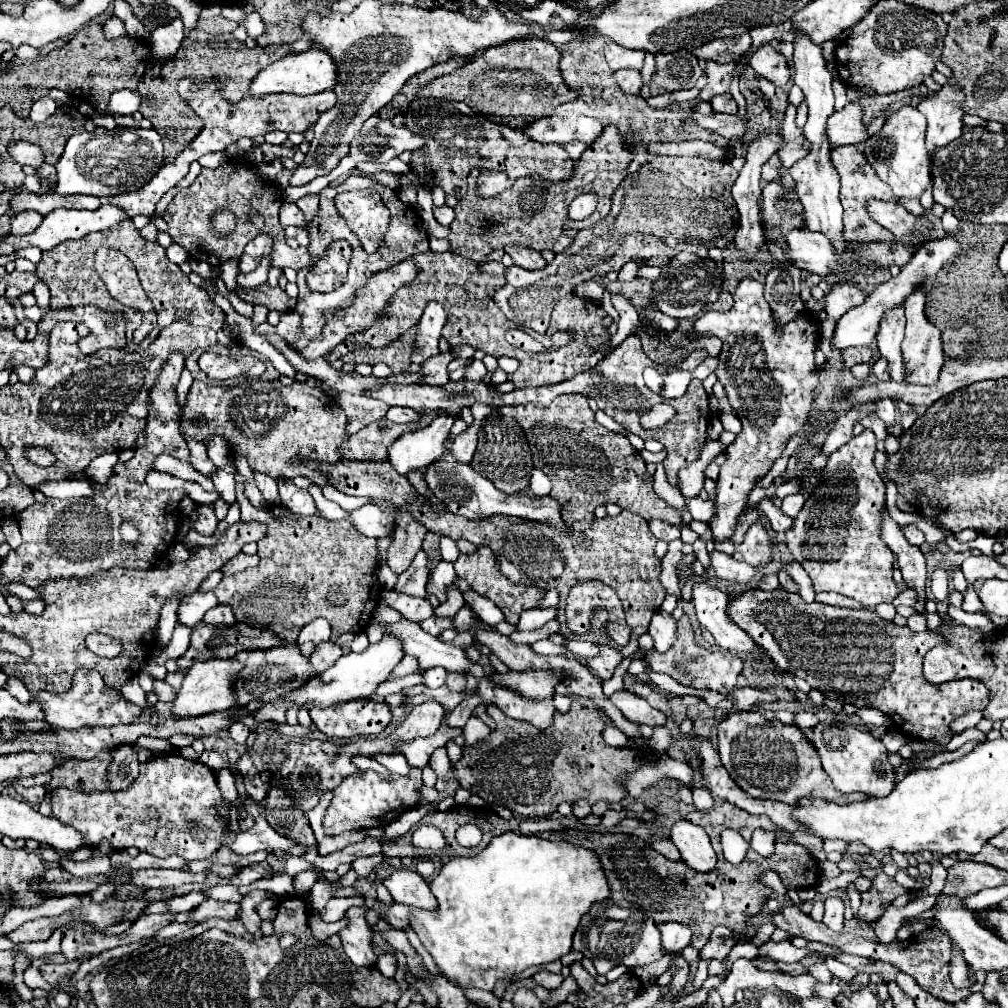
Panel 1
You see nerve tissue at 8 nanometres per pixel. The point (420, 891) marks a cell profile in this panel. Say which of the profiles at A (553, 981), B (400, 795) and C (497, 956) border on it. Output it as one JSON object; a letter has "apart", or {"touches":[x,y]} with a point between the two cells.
{"A":"apart","B":"apart","C":{"touches":[433,896]}}

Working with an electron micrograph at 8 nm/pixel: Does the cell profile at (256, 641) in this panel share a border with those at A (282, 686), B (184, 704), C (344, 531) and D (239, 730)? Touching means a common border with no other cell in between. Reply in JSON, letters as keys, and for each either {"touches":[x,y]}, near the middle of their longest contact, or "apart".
{"A":{"touches":[259,649]},"B":{"touches":[211,659]},"C":{"touches":[261,628]},"D":"apart"}

